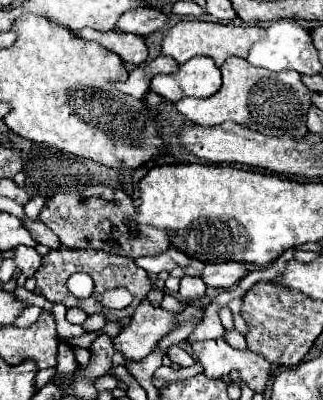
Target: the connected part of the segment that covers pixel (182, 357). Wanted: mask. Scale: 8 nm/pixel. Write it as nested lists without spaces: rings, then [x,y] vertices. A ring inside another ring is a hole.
[[[177,345],[172,346],[168,350],[168,356],[172,363],[176,363],[181,367],[189,367],[195,363],[195,360],[192,358],[192,356]]]

